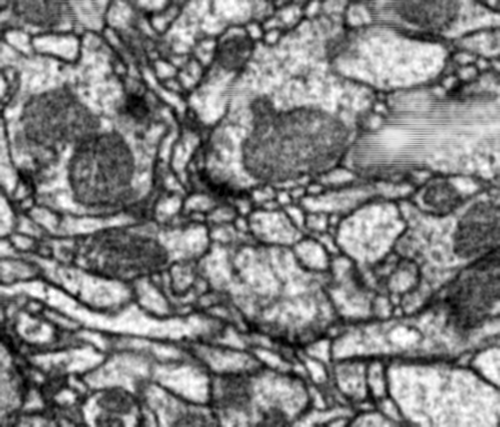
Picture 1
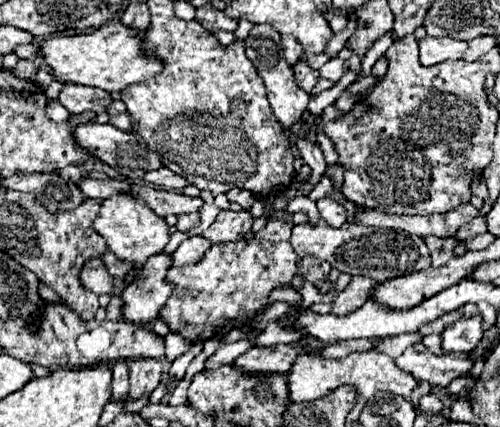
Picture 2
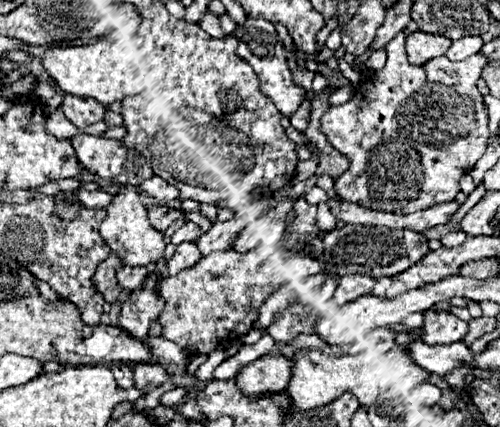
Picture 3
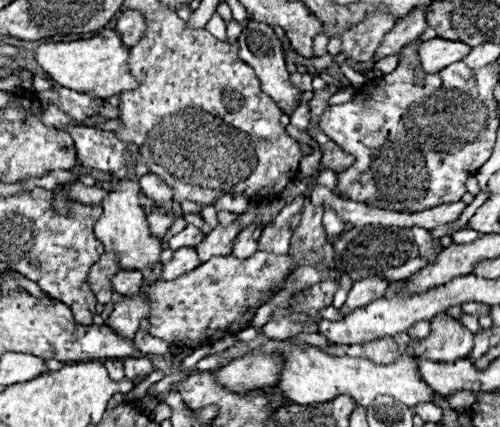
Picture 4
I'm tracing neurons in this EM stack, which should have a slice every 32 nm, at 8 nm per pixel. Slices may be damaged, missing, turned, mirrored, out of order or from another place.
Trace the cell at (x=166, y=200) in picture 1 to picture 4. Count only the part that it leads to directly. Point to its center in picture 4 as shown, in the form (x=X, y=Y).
(x=335, y=227)

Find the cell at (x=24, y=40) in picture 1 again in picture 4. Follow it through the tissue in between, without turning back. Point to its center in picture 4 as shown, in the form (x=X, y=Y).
(x=484, y=54)

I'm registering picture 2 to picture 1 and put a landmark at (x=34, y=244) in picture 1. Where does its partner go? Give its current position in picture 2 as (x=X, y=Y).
(x=471, y=243)

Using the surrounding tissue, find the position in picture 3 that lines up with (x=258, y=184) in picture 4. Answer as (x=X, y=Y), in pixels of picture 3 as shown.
(x=252, y=183)

